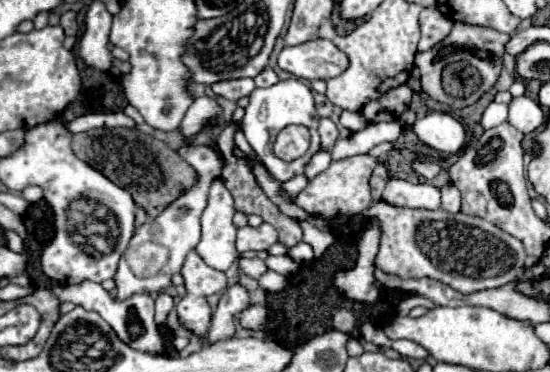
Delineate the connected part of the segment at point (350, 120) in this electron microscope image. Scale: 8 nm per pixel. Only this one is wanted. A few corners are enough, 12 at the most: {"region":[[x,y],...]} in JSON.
{"region":[[344,112],[340,124],[350,130],[362,130],[366,126],[360,112]]}

